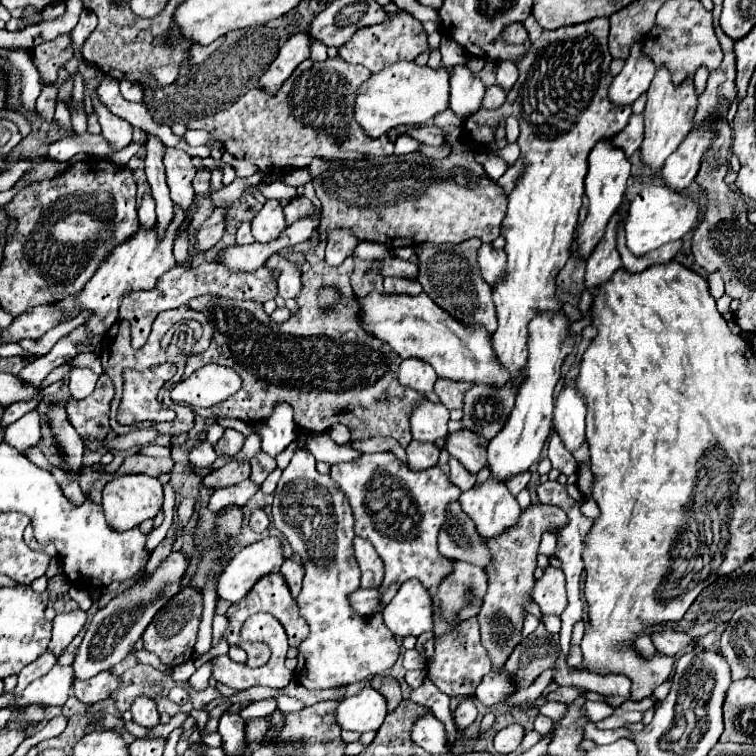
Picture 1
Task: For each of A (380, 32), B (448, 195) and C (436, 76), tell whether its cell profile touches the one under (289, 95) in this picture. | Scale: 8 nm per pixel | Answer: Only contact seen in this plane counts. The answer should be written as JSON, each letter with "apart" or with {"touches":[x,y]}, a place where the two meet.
{"A":{"touches":[356,63]},"B":{"touches":[347,159]},"C":{"touches":[354,112]}}

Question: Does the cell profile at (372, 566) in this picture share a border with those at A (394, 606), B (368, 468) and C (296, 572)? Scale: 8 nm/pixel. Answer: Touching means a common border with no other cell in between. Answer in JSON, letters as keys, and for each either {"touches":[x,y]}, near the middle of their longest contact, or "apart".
{"A":"apart","B":{"touches":[377,554]},"C":"apart"}

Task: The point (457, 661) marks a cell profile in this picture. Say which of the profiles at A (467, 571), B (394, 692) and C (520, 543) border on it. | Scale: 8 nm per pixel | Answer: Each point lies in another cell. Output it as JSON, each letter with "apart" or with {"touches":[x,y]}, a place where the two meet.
{"A":{"touches":[457,627]},"B":"apart","C":{"touches":[482,644]}}

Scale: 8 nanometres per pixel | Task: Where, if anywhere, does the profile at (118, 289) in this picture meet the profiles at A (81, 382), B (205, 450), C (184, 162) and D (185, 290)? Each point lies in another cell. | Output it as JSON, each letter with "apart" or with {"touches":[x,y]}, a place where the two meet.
{"A":"apart","B":"apart","C":{"touches":[181,207]},"D":{"touches":[143,289]}}

